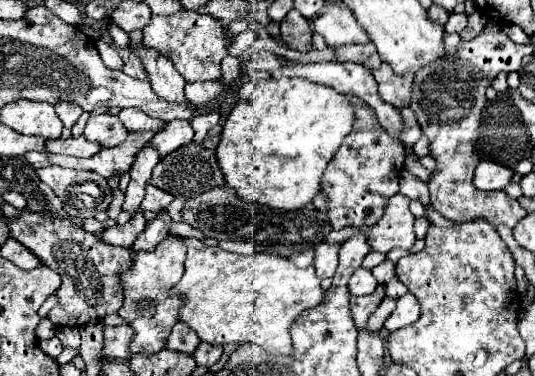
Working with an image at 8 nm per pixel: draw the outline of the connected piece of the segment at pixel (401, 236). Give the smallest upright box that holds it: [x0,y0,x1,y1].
[361,194,415,254]

